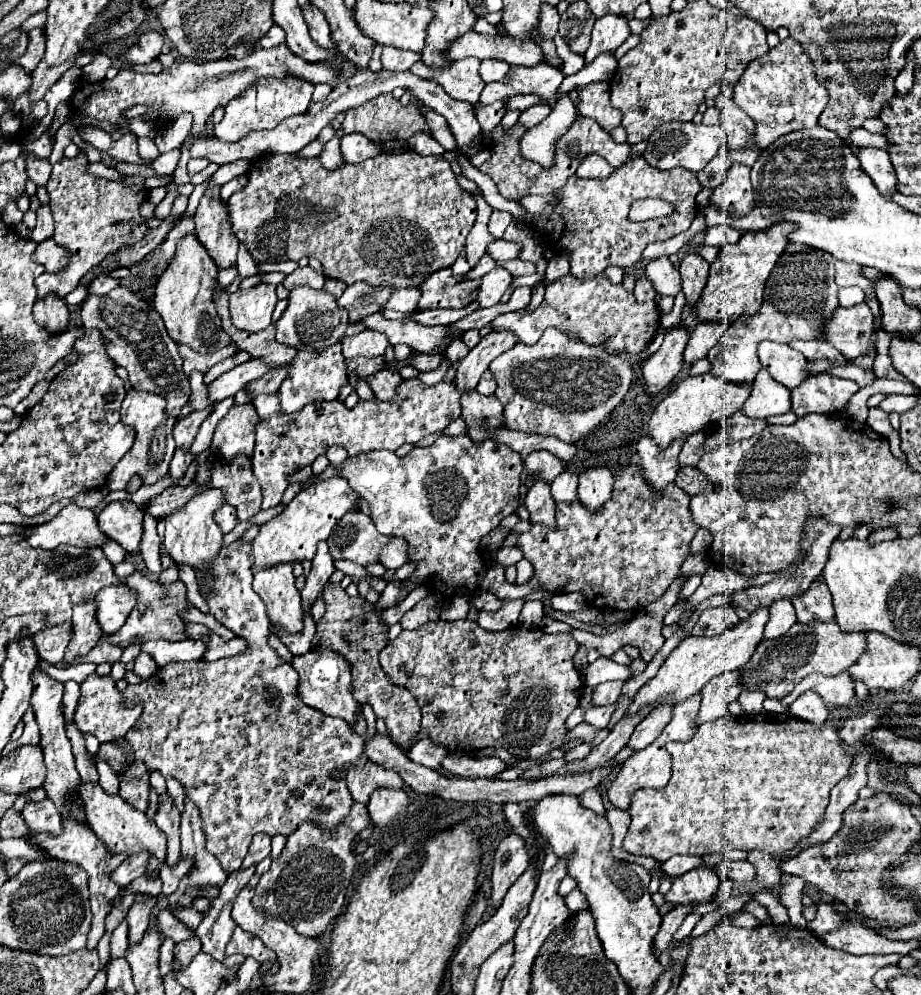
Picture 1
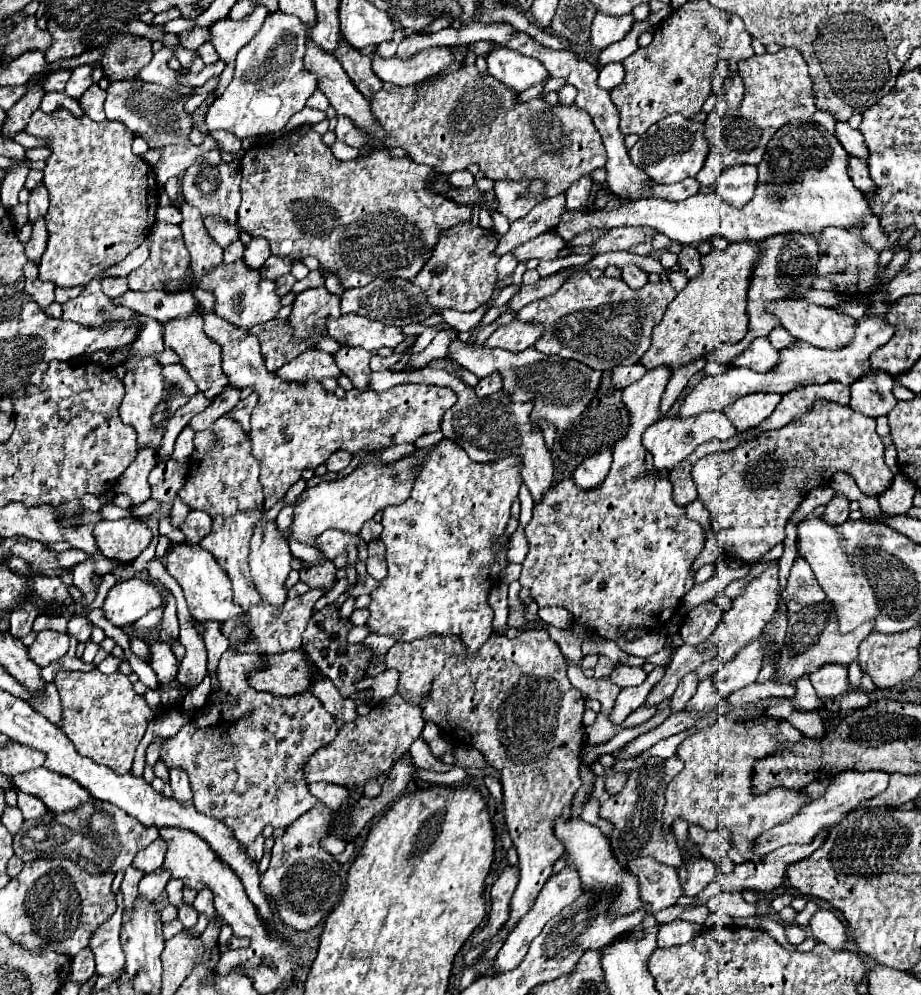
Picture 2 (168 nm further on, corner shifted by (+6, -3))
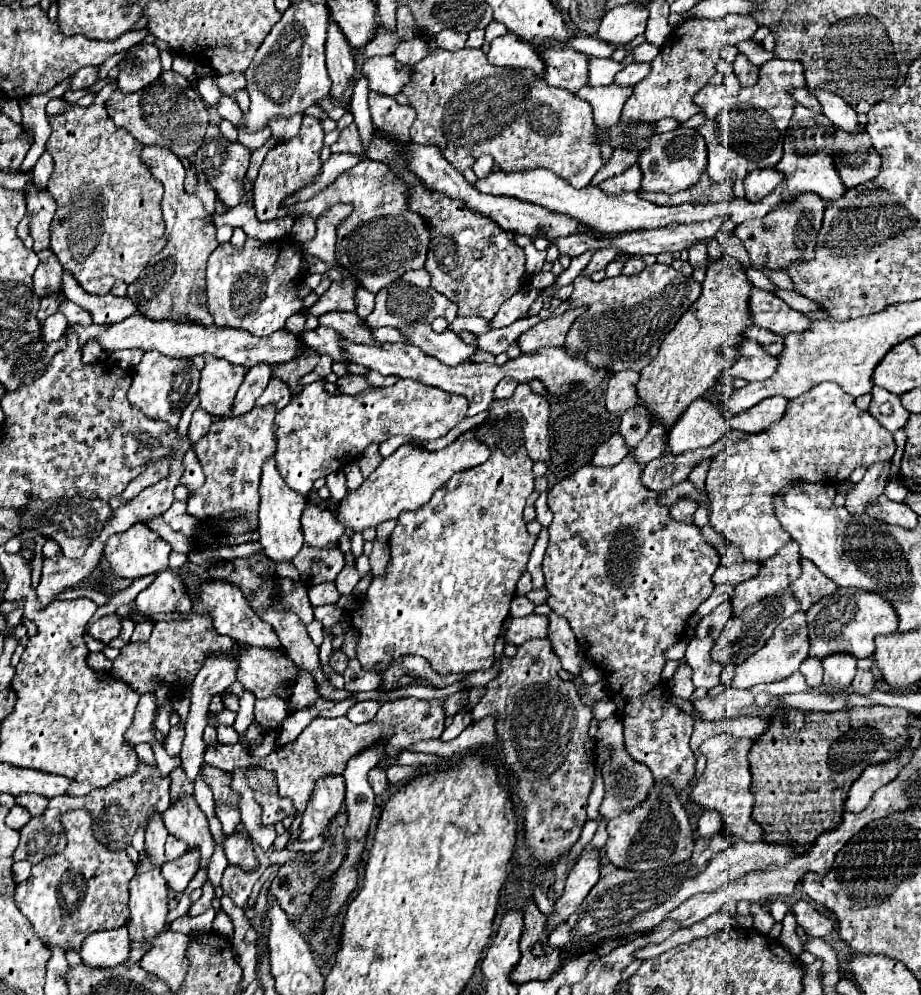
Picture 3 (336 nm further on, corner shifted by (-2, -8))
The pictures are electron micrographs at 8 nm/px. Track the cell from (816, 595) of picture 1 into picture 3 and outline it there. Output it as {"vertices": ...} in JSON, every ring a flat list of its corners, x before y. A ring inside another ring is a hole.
{"vertices":[[802,560,802,576,790,586,794,600,800,604,802,612,806,612,812,604,822,600,824,596,836,592,836,584,828,582,816,564]]}

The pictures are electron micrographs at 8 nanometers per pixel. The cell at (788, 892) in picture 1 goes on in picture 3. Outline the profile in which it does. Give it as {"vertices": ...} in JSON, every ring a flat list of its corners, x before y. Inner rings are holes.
{"vertices":[[788,911,782,921,782,931,779,937,779,942,795,957,798,957,802,952,802,944,796,933,797,923,795,916,791,911]]}

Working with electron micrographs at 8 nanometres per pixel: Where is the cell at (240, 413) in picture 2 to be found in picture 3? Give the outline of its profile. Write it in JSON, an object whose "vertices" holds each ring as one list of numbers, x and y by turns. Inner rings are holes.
{"vertices":[[272,378,268,388,262,392,262,396,256,400,256,406,260,408,266,408,266,406,286,406,288,404,288,398,290,398,290,388,286,382,278,380,278,378]]}

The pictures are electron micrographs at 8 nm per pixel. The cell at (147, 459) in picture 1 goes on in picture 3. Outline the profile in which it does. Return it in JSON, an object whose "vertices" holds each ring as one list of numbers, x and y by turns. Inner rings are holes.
{"vertices":[[146,352,140,364,134,368,134,380,128,390,128,400,146,418,164,420,170,428,176,428,182,416,182,412,178,410,182,410,184,402,188,400,192,402,192,398,198,394,198,380,200,380,200,370,192,366,188,358,168,358,160,352]]}

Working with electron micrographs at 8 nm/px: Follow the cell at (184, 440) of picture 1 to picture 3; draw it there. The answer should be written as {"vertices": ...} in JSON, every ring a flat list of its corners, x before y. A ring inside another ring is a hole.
{"vertices":[[260,364,260,366,252,366,246,372,246,378,234,398,232,404,232,416,242,416,246,412,250,412,254,408,254,400,264,392,264,388,270,382,270,366,268,364]]}

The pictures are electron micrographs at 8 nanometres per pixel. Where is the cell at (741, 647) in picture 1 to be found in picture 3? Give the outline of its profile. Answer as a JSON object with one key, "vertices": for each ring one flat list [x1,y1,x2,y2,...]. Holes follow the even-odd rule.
{"vertices":[[790,542,788,546,784,546,784,550,780,550,780,554,774,554,772,558,768,558,768,562,762,562,758,576,734,588,732,594,734,616,742,614,748,606,786,590,798,576,800,576,800,554,796,542]]}

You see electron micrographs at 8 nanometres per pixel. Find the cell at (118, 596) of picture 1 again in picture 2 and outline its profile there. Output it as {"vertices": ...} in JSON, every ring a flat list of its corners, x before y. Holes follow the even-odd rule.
{"vertices":[[130,579,114,585,104,601,104,615,116,627,130,627,150,609,162,607,164,599,154,583,142,579]]}

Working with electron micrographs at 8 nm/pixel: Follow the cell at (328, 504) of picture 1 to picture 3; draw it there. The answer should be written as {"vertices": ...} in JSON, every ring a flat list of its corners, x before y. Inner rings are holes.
{"vertices":[[464,432,460,438,456,438,452,444,438,452,418,450,414,446,404,444,392,456,384,458,382,464,362,482,358,490,350,490,338,502,338,508,332,514,344,528,350,526,354,532,376,528,386,520,398,518,398,514,404,510,418,510,420,506,424,506,424,502,428,502,428,498,432,498,436,488,444,486,444,482,454,472,484,464,488,456,490,450,484,444,476,442,472,438,472,432]]}

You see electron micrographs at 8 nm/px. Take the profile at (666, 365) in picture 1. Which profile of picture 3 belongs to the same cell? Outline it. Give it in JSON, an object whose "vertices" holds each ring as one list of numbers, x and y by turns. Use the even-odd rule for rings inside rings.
{"vertices":[[636,404,628,408,618,428,630,448,628,456,608,470,584,466,550,488,548,506,554,520,548,526,550,538,542,570,550,594,548,606,570,622,582,650,606,674,610,698,618,706,616,712,624,722,626,752,636,762,646,764,656,780,666,780,680,792,692,780,696,768,696,758,688,746,694,720,680,708,662,702,666,684,660,680,660,672,666,662,664,650,684,636,688,618,712,594,712,574,720,564,720,556,716,548,704,540,698,526,676,522,670,516,670,508,658,504,658,494,642,484,640,476,644,466,640,466,632,454,650,426,648,406]]}

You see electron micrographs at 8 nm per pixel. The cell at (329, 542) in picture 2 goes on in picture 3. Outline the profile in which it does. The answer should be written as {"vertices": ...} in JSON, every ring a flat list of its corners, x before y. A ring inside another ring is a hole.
{"vertices":[[308,506,302,512,302,532,308,546,328,548,332,544,338,544,340,536,344,534,344,526,340,526,336,518,332,518,330,510]]}

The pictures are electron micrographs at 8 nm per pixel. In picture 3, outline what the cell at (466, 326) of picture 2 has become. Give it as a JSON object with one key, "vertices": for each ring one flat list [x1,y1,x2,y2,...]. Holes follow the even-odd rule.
{"vertices":[[416,270,416,272,408,272,402,278,398,278,396,282,388,284,386,288,382,288,376,294,376,306,372,310,372,314,366,318,366,324,370,328,380,328,380,326,392,326,392,328,406,328,412,324,432,324,434,318,444,318,451,323,457,317,457,306,454,302,450,302,448,298,444,298,440,292,430,288,430,278,426,270]]}

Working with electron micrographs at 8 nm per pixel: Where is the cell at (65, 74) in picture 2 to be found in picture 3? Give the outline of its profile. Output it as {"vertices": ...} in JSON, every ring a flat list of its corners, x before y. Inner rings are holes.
{"vertices":[[84,66,70,76,70,90,82,90,98,80,98,66]]}

